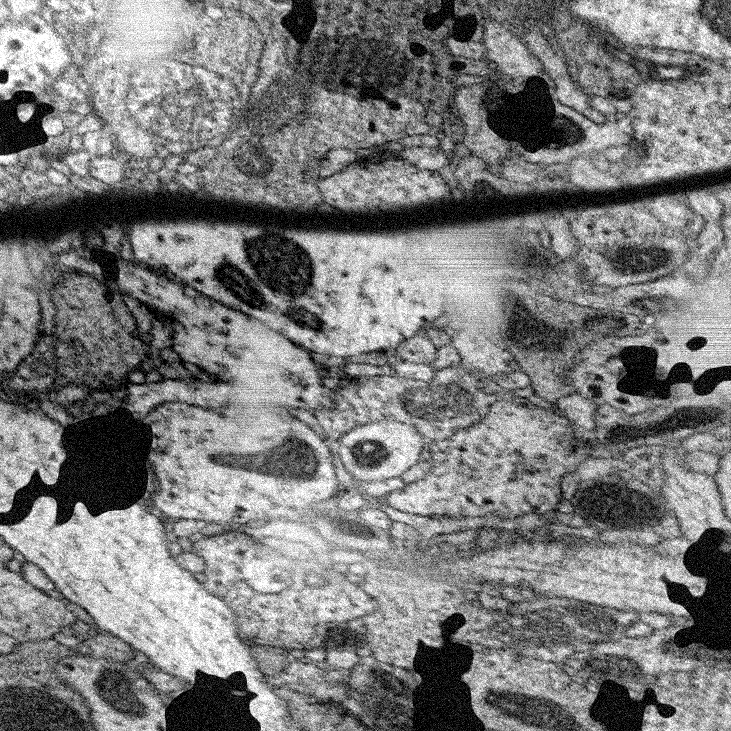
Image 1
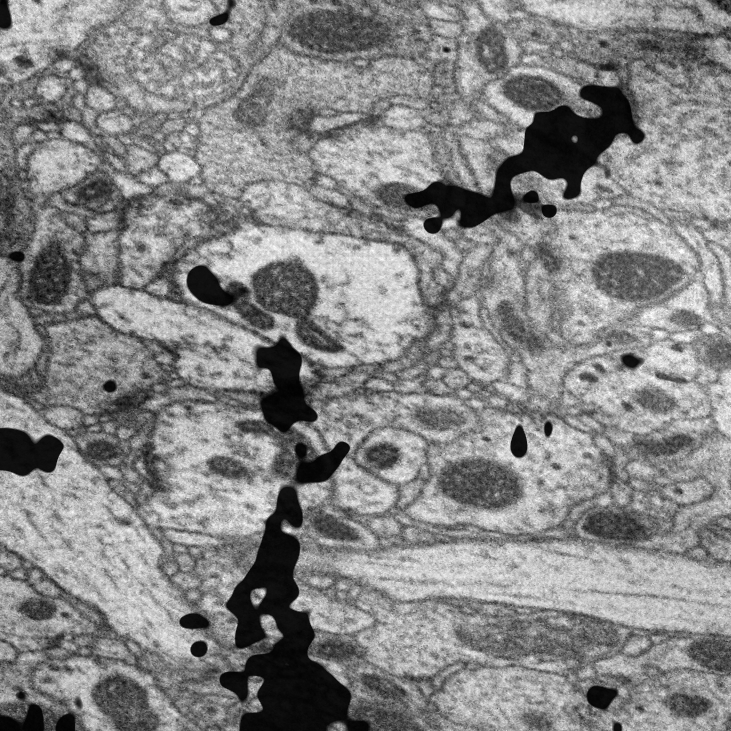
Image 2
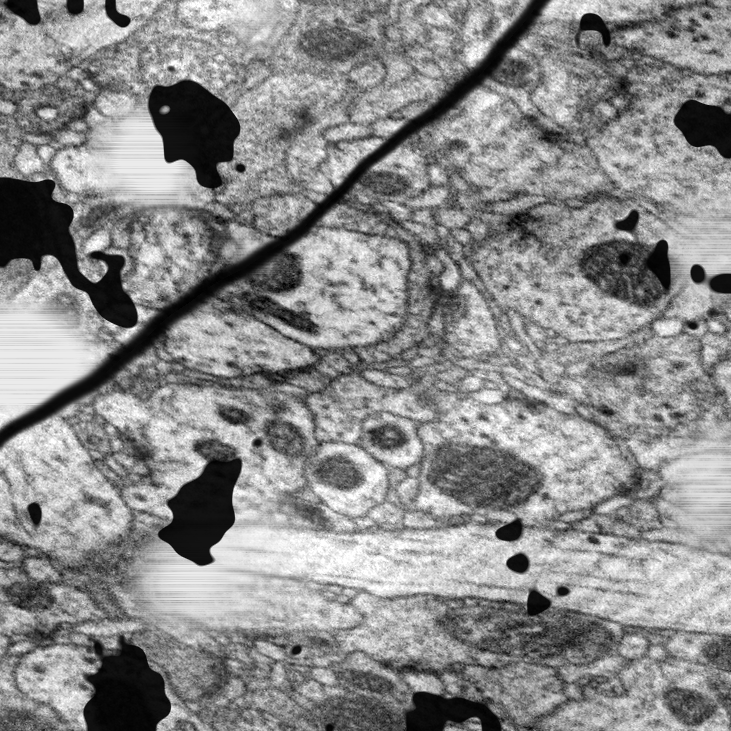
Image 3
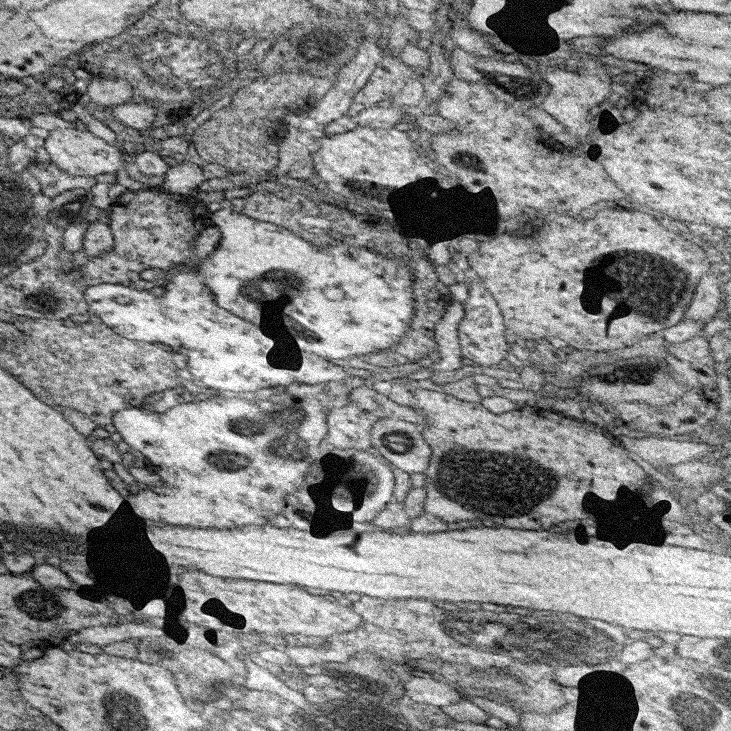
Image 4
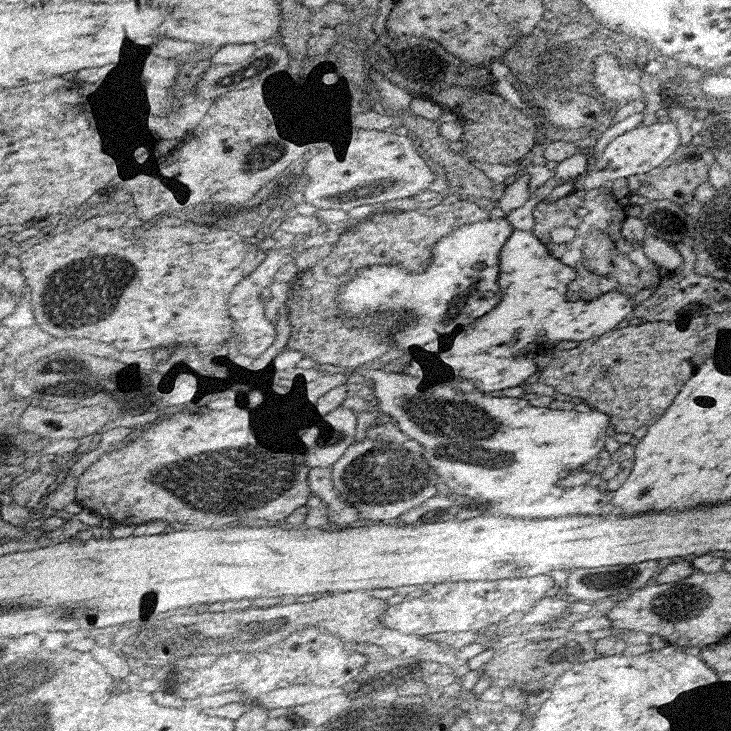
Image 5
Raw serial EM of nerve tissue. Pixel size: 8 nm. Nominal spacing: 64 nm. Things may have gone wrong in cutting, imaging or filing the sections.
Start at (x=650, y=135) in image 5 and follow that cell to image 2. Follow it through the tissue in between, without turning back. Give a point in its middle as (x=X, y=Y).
(x=57, y=164)

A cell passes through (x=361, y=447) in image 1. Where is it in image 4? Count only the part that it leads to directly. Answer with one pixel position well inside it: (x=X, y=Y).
(x=401, y=443)

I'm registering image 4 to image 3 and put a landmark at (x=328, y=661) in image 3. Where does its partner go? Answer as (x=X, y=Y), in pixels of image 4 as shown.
(x=332, y=665)

